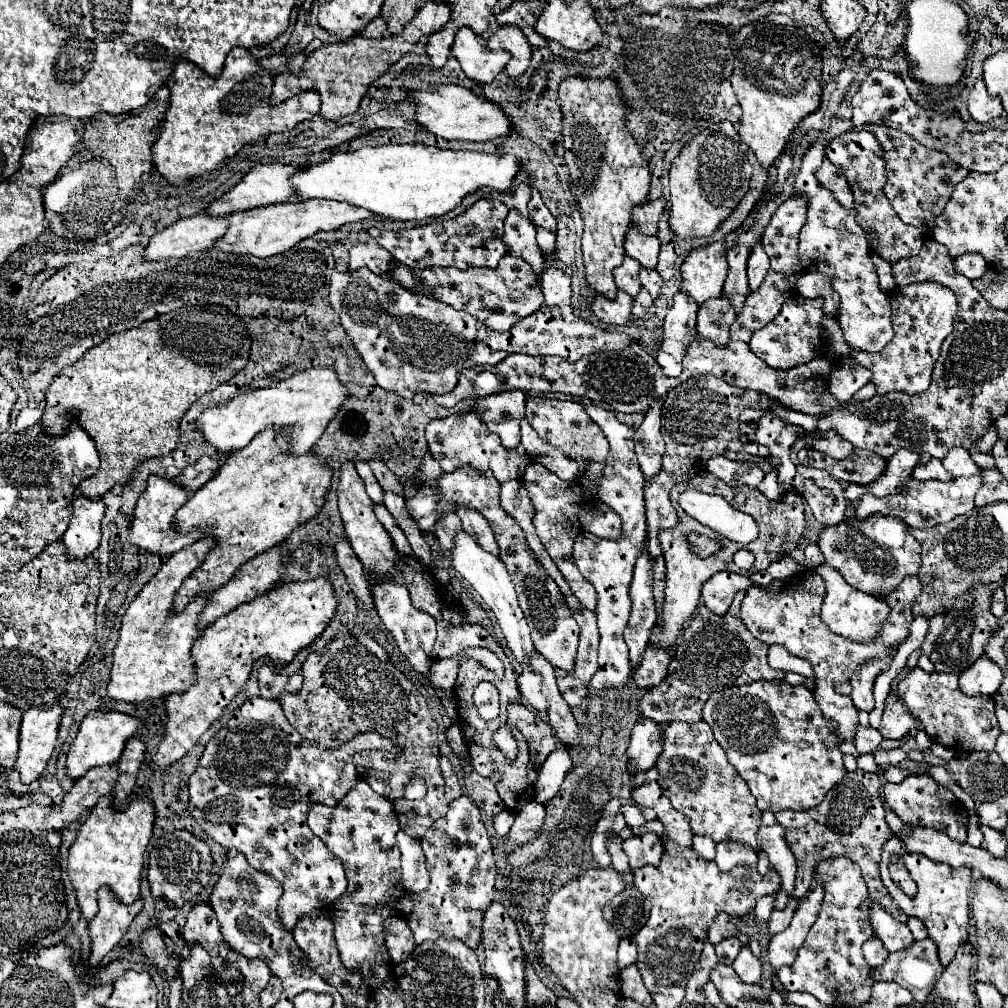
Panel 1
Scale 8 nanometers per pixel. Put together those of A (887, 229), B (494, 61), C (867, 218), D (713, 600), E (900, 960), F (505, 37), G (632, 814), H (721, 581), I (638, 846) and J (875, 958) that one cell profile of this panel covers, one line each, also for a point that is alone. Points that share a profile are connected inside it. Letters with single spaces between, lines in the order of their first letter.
A C
B
D H
E
F
G
I
J

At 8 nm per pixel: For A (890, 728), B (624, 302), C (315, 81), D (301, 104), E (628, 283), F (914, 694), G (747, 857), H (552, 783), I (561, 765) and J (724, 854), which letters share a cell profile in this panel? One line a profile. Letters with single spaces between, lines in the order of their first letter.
A
B
C
D
E
F
G J
H I

